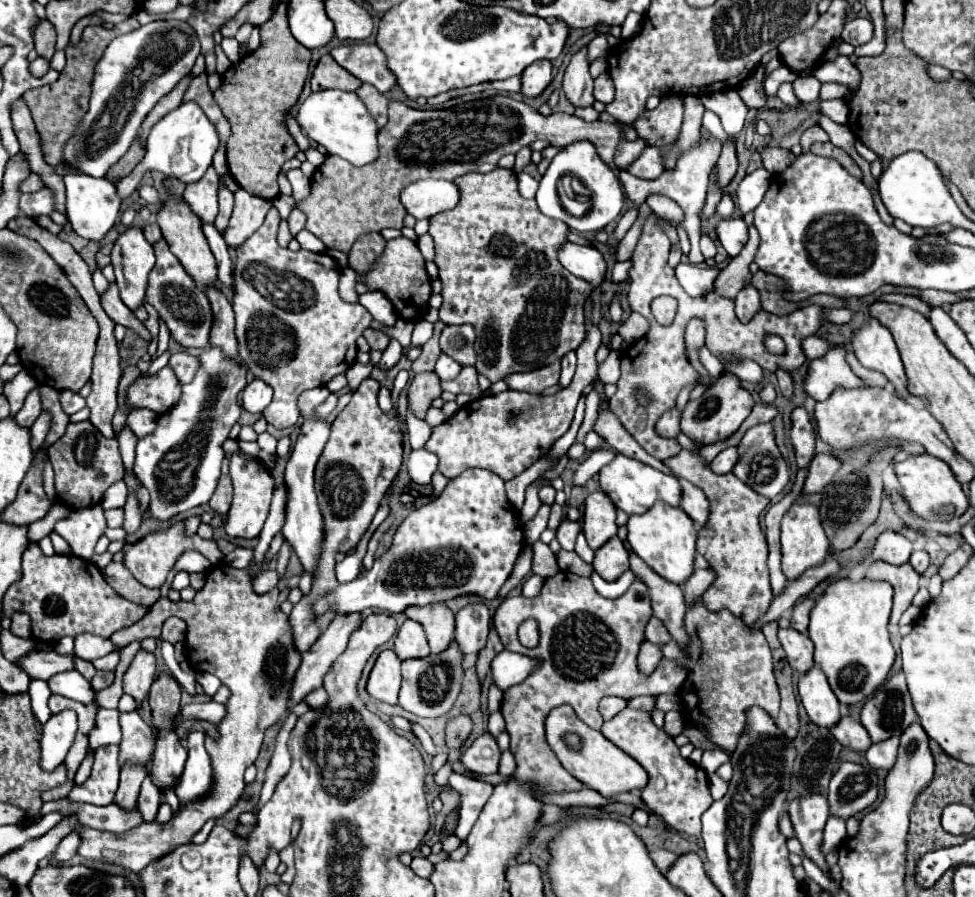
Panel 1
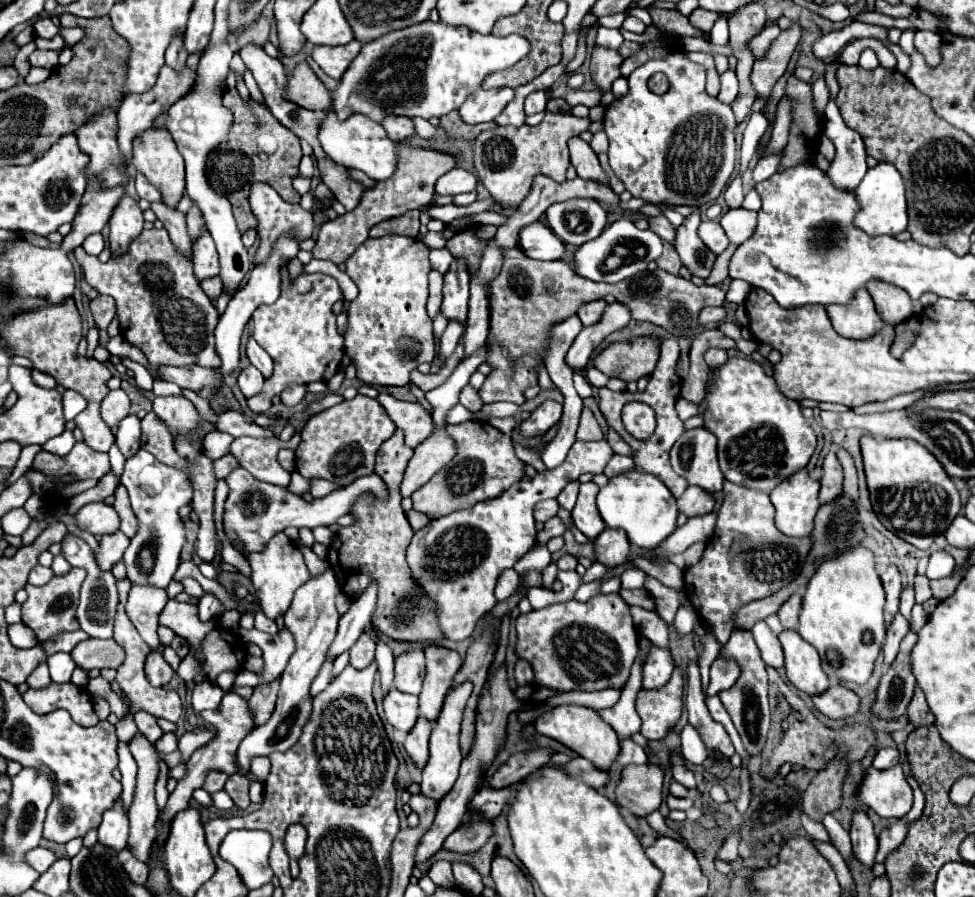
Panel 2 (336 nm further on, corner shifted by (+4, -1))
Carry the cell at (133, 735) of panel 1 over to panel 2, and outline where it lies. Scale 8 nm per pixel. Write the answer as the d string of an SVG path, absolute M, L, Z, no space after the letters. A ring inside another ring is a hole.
M121 795L113 801L113 807L103 813L103 821L99 825L99 839L103 845L121 851L127 845L129 835L129 817L125 813Z

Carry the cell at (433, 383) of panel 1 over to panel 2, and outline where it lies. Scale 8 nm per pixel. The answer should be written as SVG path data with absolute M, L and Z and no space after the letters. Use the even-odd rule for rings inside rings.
M395 429L393 437L389 437L379 451L391 451L391 471L383 463L379 463L379 475L385 479L385 483L391 489L391 497L381 503L379 507L369 507L369 511L353 511L357 515L357 523L351 527L341 527L335 535L335 541L329 549L329 565L335 569L335 575L343 587L343 591L355 599L363 593L363 589L375 579L379 583L379 601L377 611L373 613L373 627L393 639L403 641L427 641L435 643L443 633L439 631L435 613L433 613L433 601L413 583L409 575L409 567L405 563L405 549L413 537L413 529L405 517L405 511L401 507L401 495L399 495L399 483L403 479L403 471L413 457L411 447L405 447L405 435L401 435L401 429Z

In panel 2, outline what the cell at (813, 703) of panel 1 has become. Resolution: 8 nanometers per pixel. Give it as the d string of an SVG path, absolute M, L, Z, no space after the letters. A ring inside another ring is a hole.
M781 631L779 639L785 653L787 679L811 697L825 693L831 687L831 681L821 669L819 653L803 641L797 631Z

